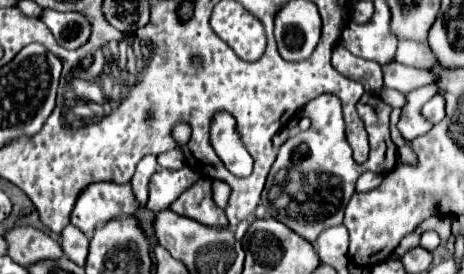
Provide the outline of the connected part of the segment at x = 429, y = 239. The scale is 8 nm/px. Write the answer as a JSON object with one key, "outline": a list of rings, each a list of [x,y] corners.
{"outline":[[[427,230],[427,232],[423,232],[421,234],[421,242],[419,242],[425,250],[435,250],[437,246],[439,246],[439,234],[437,232],[433,232],[433,230]]]}

